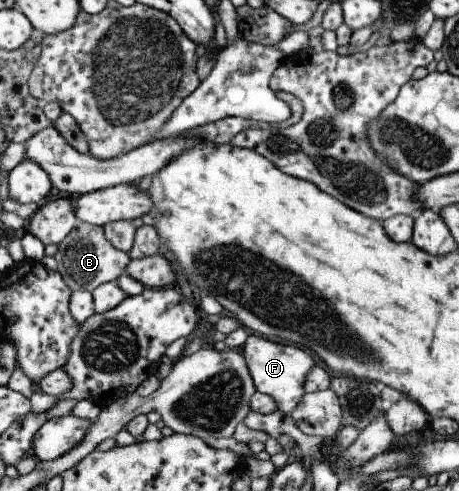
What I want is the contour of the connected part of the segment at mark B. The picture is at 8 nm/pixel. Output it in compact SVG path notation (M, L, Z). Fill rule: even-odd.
M79 221L76 226L58 243L53 255L55 271L71 292L77 290L93 291L105 282L112 282L124 274L125 266L130 262L128 253L115 249L106 239L102 227Z

